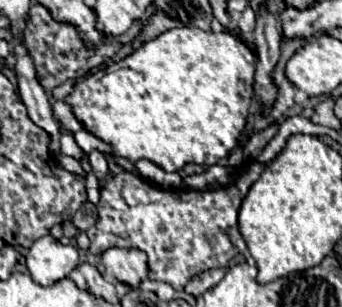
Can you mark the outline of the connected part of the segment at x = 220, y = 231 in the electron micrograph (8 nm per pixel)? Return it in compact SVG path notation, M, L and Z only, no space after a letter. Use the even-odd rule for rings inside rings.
M250 163L246 171L228 187L212 189L212 191L192 191L192 189L156 189L156 185L136 177L128 171L122 171L110 177L100 189L98 203L98 221L92 225L86 235L90 239L90 253L100 255L110 247L136 247L148 255L148 277L152 281L164 281L174 289L184 289L184 285L198 273L204 273L212 267L226 267L232 257L246 251L246 243L238 231L238 211L240 205L250 191L252 183L262 175L266 163Z

